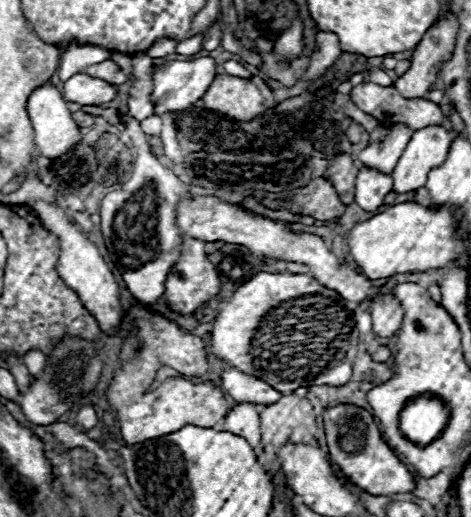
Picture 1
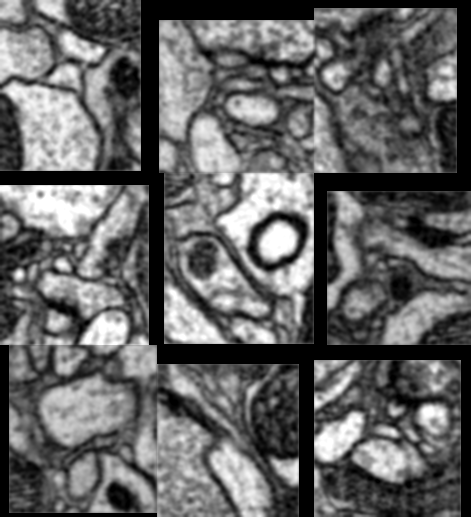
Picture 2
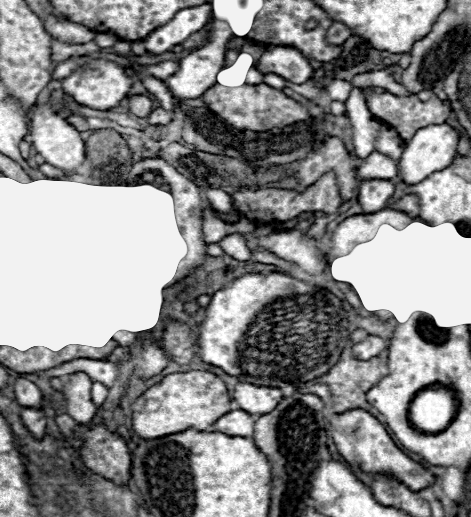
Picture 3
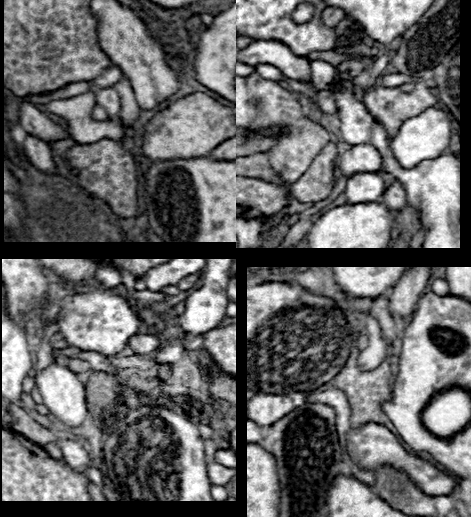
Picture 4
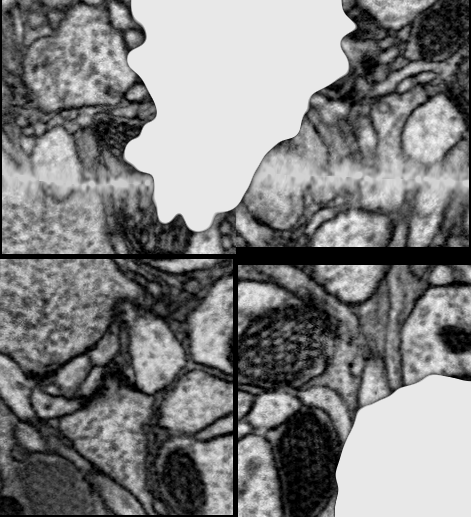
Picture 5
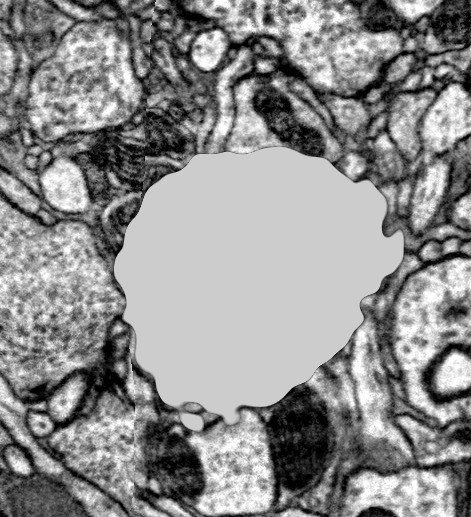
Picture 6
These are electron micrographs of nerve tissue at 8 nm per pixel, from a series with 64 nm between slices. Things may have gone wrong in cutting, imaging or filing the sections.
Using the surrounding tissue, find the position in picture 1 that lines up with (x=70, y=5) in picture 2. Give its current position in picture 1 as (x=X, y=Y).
(x=243, y=351)

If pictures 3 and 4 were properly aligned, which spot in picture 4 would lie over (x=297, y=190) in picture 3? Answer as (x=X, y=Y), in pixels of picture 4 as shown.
(x=285, y=179)

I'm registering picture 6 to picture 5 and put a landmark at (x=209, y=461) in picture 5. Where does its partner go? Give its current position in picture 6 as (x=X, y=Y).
(x=205, y=444)

